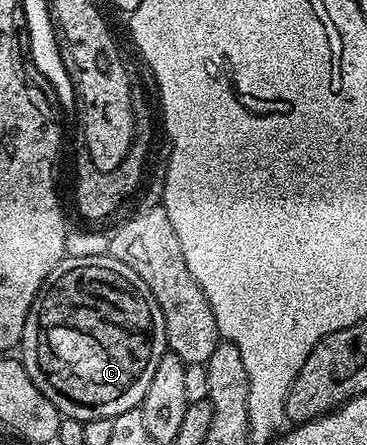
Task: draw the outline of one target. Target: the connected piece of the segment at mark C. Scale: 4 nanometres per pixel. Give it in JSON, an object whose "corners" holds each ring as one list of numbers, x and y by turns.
{"corners":[[107,254,94,258,65,255,58,266,50,270,30,306,18,352,34,386,50,398,61,417,111,420,113,416,126,414,126,410,140,407,167,342,162,310,146,282,142,282,130,266,122,266,122,262]]}

